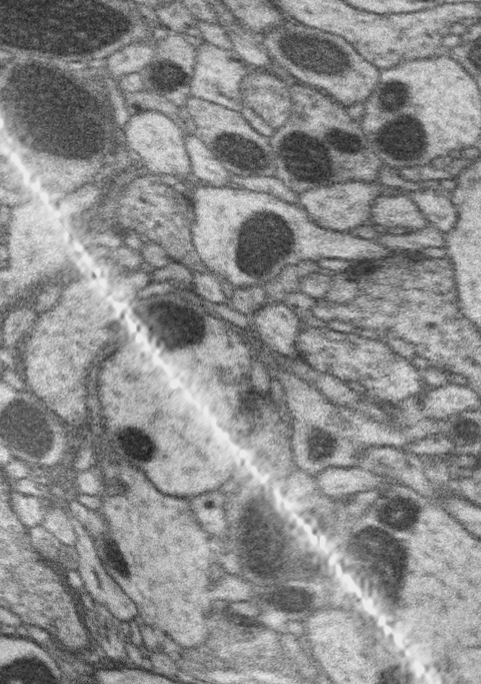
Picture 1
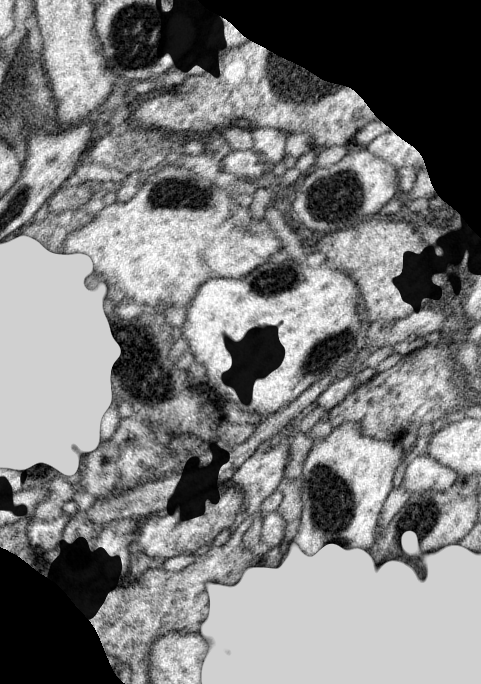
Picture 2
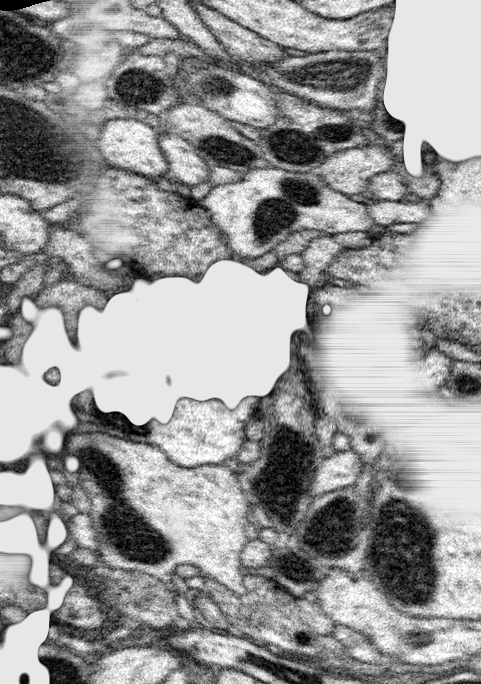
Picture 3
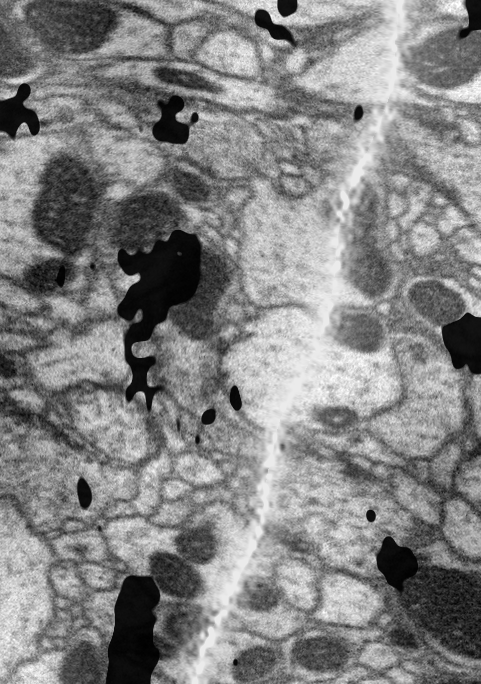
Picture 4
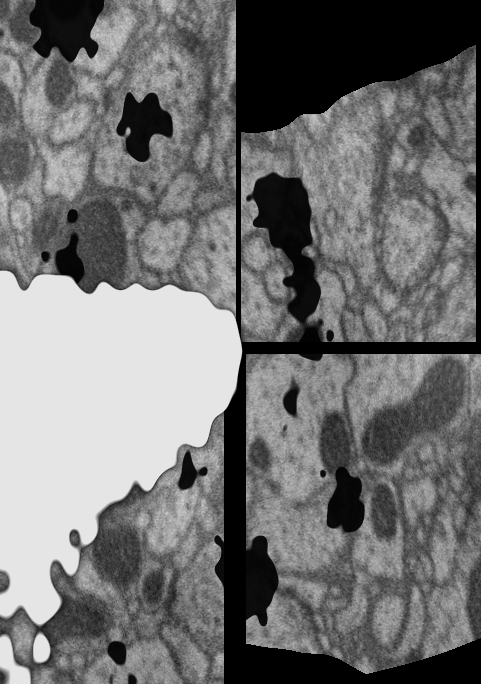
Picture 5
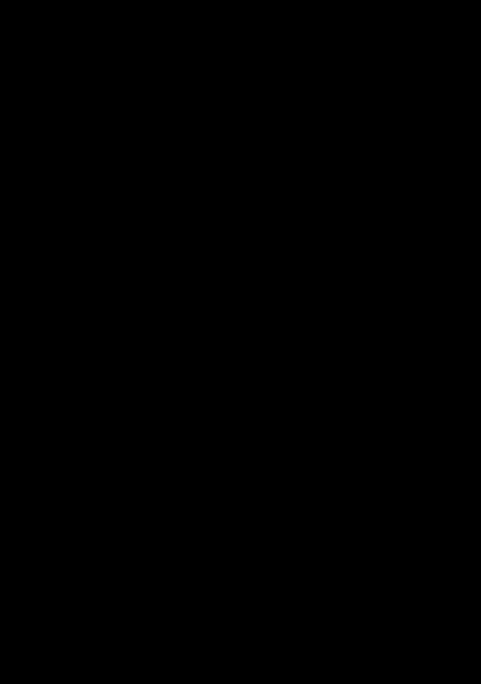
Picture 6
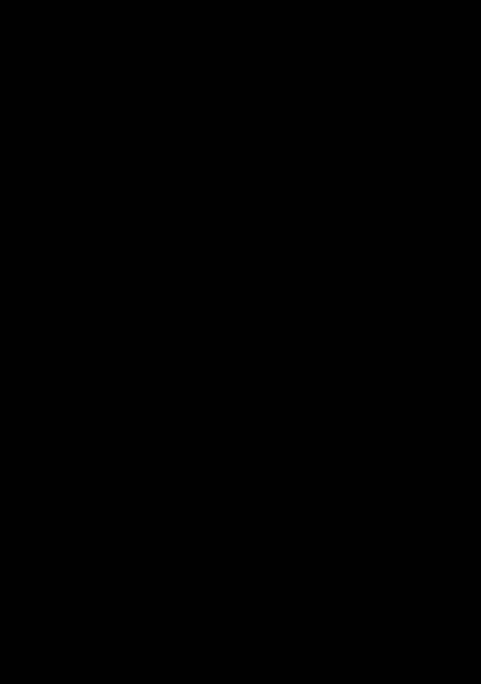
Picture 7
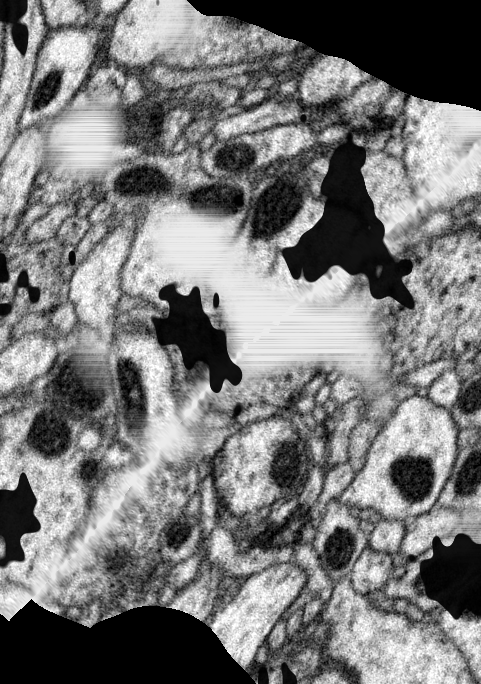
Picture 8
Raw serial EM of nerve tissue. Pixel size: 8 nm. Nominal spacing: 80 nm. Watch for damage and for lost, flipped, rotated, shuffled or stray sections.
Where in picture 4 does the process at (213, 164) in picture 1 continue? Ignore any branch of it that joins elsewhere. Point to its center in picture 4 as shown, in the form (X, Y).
(297, 583)

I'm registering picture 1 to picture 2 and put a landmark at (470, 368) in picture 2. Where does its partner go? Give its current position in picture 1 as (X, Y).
(93, 177)

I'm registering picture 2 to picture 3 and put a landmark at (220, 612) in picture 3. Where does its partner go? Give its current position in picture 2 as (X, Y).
(72, 208)

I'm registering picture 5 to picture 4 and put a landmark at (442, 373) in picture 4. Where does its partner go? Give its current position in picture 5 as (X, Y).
(333, 535)

